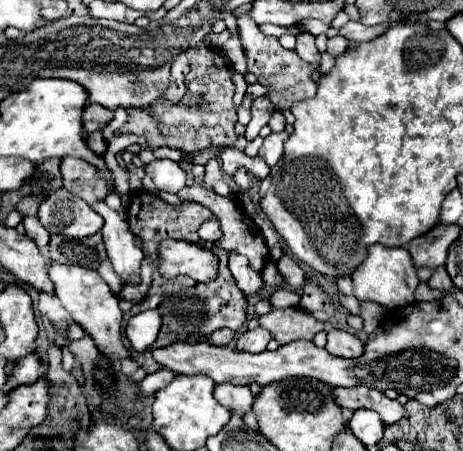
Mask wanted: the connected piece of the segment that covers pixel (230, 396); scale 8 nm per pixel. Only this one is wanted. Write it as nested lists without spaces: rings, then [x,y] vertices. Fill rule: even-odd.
[[[219,384],[215,386],[215,400],[221,402],[229,412],[239,412],[239,416],[245,416],[253,406],[253,394],[249,386]]]

